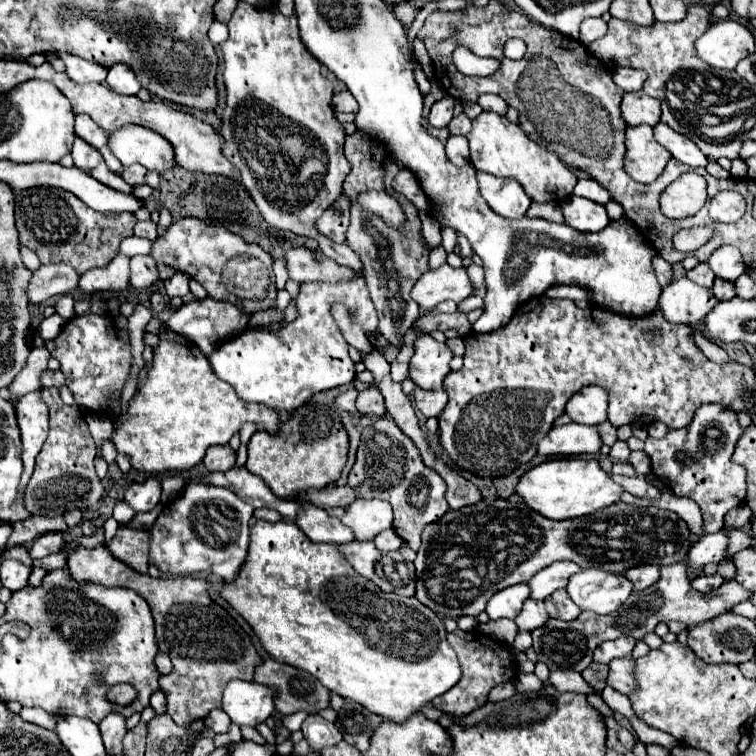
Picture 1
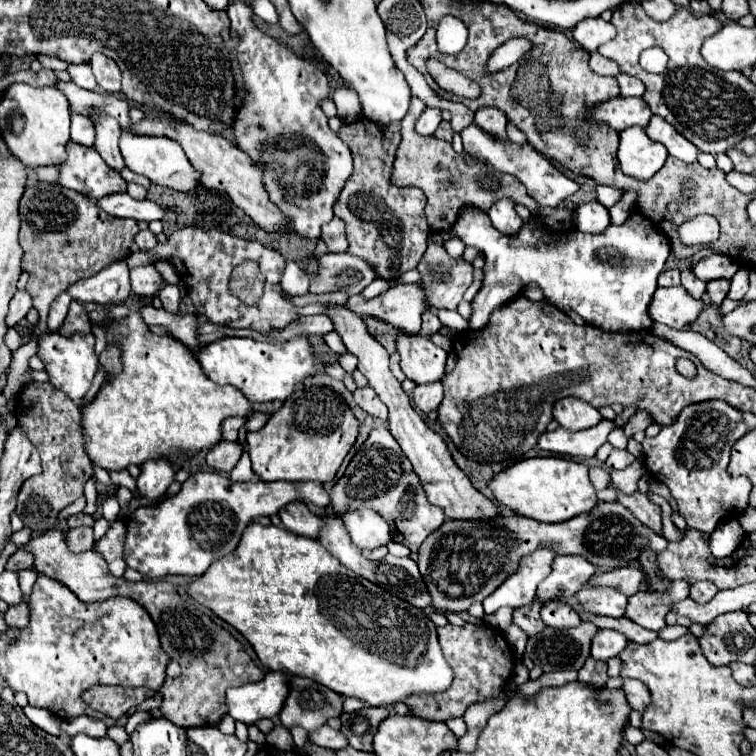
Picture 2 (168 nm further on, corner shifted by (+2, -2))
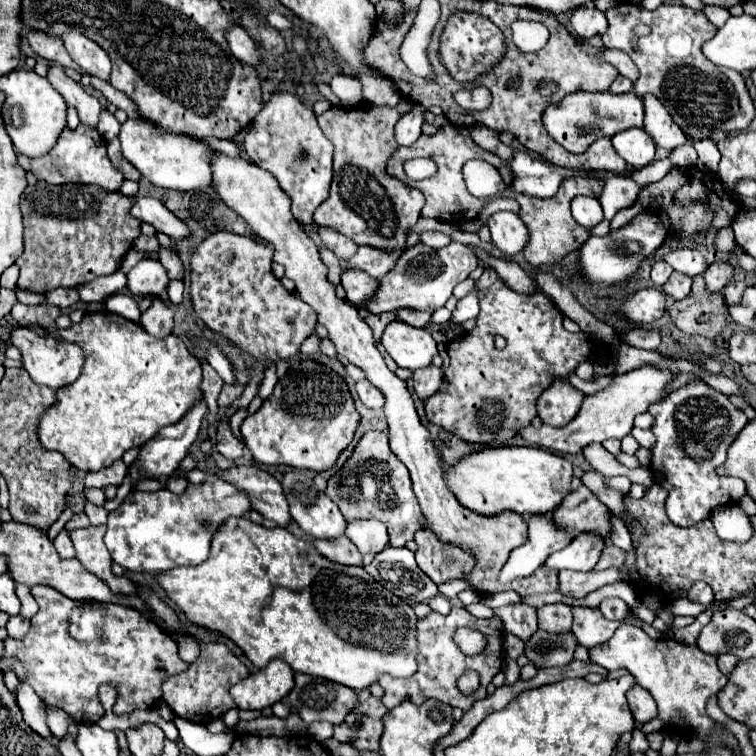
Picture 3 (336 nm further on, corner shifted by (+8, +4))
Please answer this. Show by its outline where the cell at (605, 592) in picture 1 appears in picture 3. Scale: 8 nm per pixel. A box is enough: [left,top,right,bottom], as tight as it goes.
[600,597,628,621]

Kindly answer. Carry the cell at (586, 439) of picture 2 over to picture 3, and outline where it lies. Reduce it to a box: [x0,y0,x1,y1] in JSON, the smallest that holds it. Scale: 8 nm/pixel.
[520,365,674,453]

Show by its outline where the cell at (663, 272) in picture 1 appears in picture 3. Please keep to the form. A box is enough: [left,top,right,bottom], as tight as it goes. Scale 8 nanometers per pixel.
[652,261,674,287]

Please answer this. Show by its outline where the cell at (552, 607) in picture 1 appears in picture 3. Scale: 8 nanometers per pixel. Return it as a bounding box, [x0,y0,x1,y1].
[538,603,572,633]

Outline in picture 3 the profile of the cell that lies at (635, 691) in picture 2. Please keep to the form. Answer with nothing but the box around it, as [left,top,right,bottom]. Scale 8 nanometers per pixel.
[626,685,658,723]

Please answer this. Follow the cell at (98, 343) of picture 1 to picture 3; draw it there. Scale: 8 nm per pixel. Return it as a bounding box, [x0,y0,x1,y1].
[12,327,84,389]

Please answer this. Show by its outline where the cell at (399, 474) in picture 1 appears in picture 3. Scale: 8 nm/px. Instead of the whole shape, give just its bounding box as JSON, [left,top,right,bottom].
[326,431,422,547]

